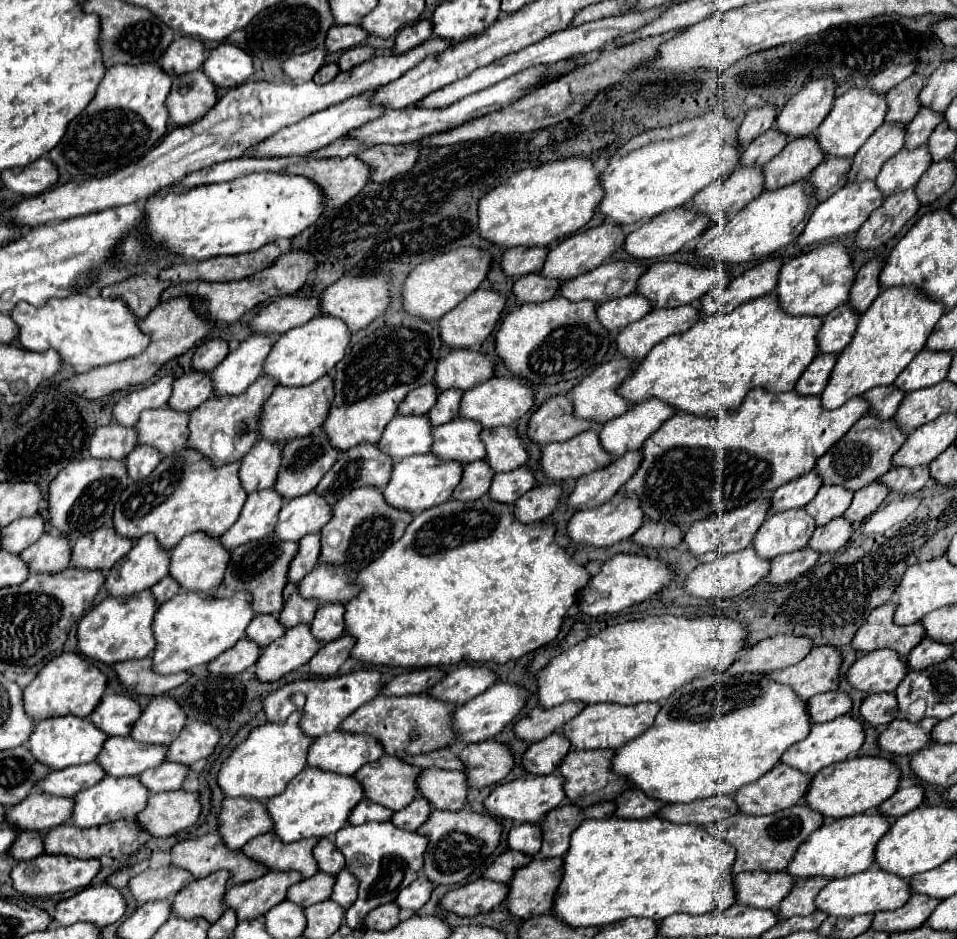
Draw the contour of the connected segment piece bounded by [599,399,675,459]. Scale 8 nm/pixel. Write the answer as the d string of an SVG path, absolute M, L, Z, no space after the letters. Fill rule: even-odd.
M657 399L633 405L633 409L619 415L617 419L607 421L607 425L601 427L601 447L615 459L623 457L627 451L637 451L649 439L649 435L657 431L657 427L673 413L675 411L669 405Z

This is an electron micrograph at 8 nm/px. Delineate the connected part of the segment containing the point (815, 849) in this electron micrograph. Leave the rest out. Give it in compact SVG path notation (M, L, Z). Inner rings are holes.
M861 813L857 817L827 821L799 845L785 873L791 877L839 879L839 877L849 877L849 875L867 871L873 865L875 845L887 829L889 829L889 823L879 813Z

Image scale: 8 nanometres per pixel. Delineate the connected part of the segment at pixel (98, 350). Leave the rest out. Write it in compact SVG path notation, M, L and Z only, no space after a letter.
M81 293L67 299L51 299L43 307L21 303L15 307L15 323L19 325L19 343L23 349L57 349L63 363L71 363L73 367L101 367L137 357L149 345L149 335L137 329L137 317L129 313L125 301L103 299L101 295Z

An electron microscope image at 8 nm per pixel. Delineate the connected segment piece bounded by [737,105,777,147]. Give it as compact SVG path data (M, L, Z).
M765 105L761 109L751 109L745 119L741 121L741 125L737 127L737 143L739 147L749 145L751 141L755 141L755 137L763 135L765 131L769 131L773 127L777 109L771 105Z

